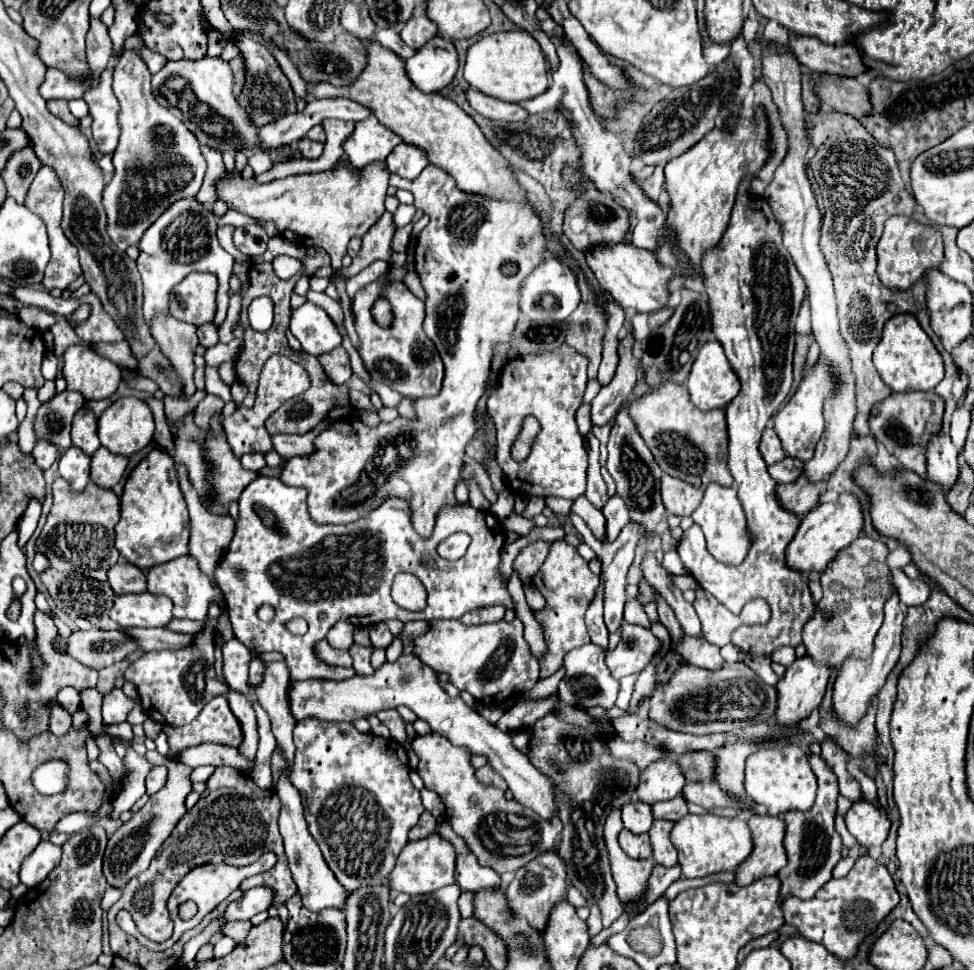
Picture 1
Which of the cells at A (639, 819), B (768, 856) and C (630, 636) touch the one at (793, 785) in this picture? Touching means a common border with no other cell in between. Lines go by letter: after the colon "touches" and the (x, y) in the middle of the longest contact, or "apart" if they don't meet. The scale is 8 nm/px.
A: apart
B: touches (769, 813)
C: apart

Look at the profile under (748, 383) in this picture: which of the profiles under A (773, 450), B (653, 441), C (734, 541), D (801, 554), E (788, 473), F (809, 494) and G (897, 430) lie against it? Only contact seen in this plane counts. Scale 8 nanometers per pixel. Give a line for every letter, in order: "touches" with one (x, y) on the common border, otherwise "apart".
A: touches (759, 448)
B: touches (728, 448)
C: touches (746, 532)
D: touches (785, 552)
E: touches (771, 475)
F: touches (781, 504)
G: apart

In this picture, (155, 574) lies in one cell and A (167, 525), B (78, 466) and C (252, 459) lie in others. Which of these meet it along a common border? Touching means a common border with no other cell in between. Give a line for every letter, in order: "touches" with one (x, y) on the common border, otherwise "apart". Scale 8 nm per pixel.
A: touches (167, 561)
B: apart
C: apart

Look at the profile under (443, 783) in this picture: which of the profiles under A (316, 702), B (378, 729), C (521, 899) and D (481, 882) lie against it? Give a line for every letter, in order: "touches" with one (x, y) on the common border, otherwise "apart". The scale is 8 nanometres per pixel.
A: touches (533, 810)
B: apart
C: touches (535, 858)
D: touches (469, 850)

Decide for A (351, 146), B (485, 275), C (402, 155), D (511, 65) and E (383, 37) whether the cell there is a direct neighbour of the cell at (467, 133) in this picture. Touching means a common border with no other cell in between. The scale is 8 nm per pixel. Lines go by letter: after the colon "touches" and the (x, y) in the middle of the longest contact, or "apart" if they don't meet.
A: touches (387, 127)
B: touches (472, 191)
C: touches (419, 147)
D: apart
E: touches (389, 49)

